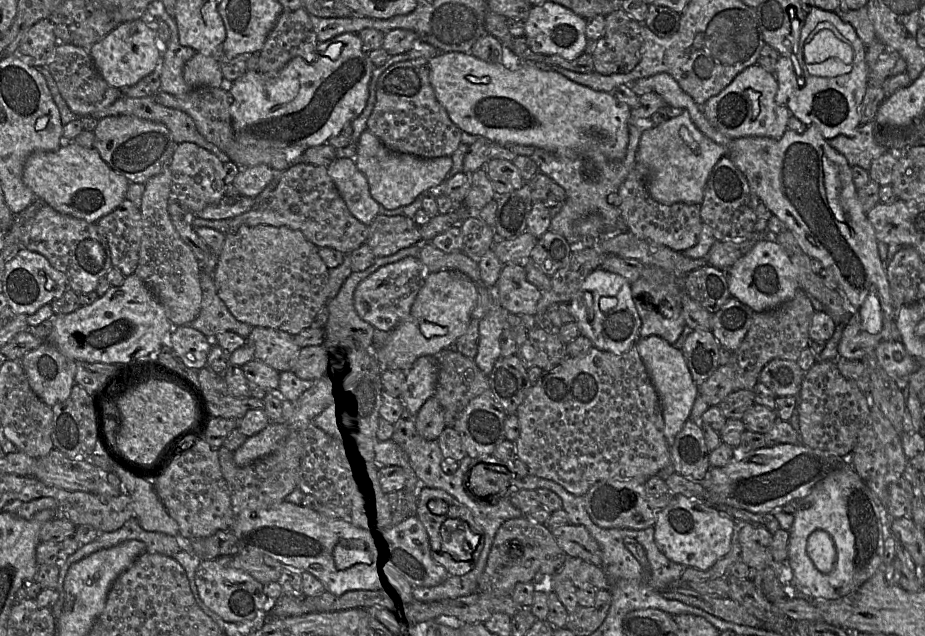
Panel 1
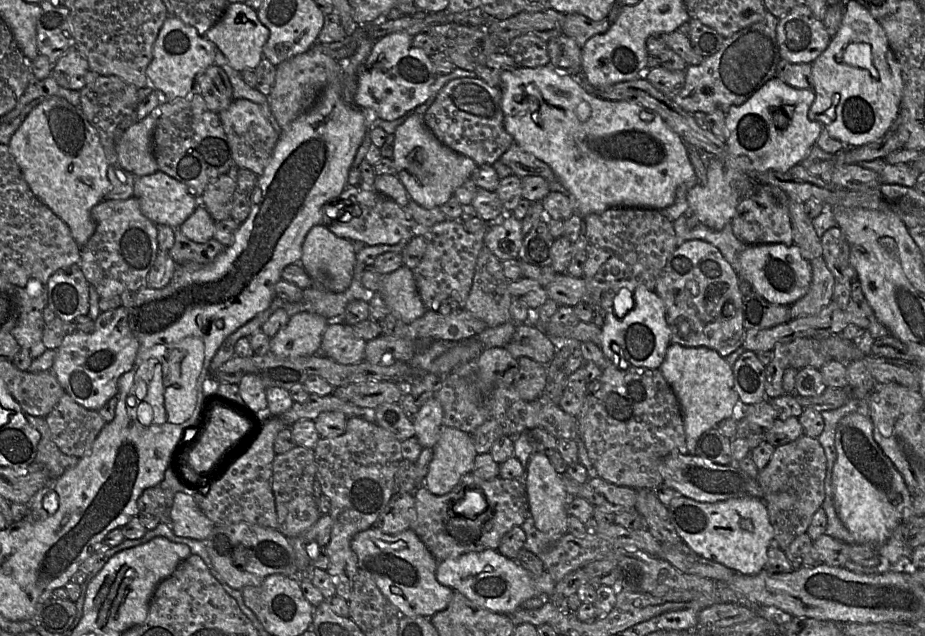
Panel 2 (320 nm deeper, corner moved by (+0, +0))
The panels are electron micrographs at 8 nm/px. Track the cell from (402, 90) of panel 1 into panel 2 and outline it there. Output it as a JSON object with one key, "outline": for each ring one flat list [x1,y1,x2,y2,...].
{"outline":[[455,78,436,94,424,113,424,121,445,146,471,158,478,166,492,165,514,144,513,137,504,127,501,99,499,87,492,87,479,78]]}

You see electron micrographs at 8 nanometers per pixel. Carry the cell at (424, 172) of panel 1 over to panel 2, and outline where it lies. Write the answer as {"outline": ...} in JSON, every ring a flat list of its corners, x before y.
{"outline":[[457,68,449,74,440,75,432,86,433,97,419,106,415,113,397,127,394,133,392,160,396,168,396,176,405,186,410,198,425,208,440,207,454,194,462,183,472,177,478,165,469,157,461,155,442,144,430,131,424,121,424,113,432,104,439,90,455,78,476,78,474,71]]}

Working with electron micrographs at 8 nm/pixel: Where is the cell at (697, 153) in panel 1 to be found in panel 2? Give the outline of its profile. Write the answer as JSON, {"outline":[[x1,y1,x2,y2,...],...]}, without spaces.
{"outline":[[773,78,745,103,727,109,725,111,727,130,725,143,728,153,725,157,706,159,707,180,705,183,697,182,688,189,686,199,689,207,686,214,693,214,700,224,709,229,720,230,730,223,735,215,740,200,740,191,743,189,743,182,748,178,748,175,751,175,752,172,785,172,791,167,801,164,823,131,819,122,808,117,809,109,814,100,815,93,812,89,794,88,778,78]]}

